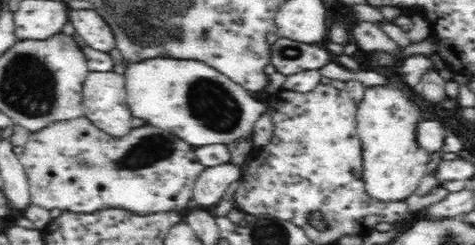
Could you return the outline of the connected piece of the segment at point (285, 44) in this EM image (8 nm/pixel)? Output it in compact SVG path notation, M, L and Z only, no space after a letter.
M280 37L273 46L273 64L279 73L295 74L301 70L321 70L333 62L333 54L321 46Z

